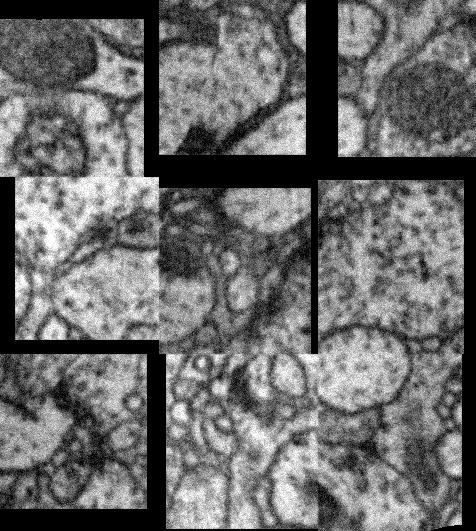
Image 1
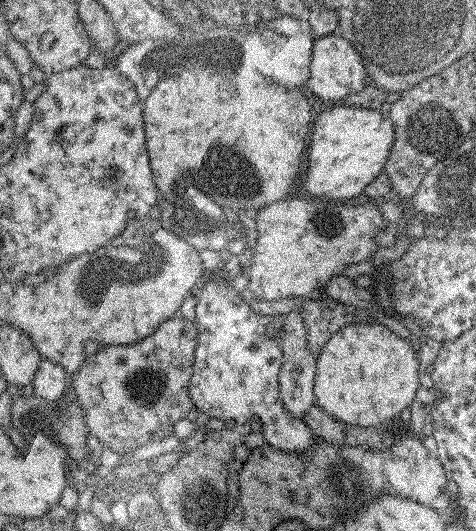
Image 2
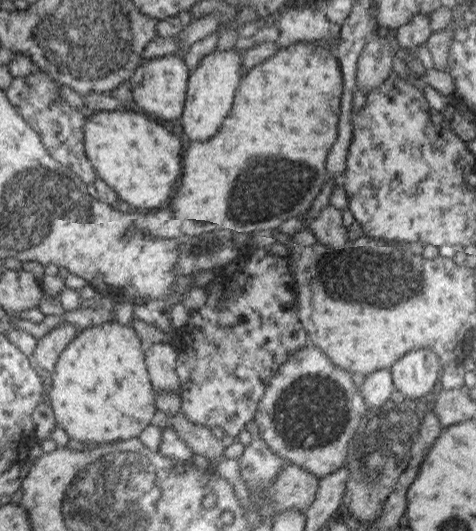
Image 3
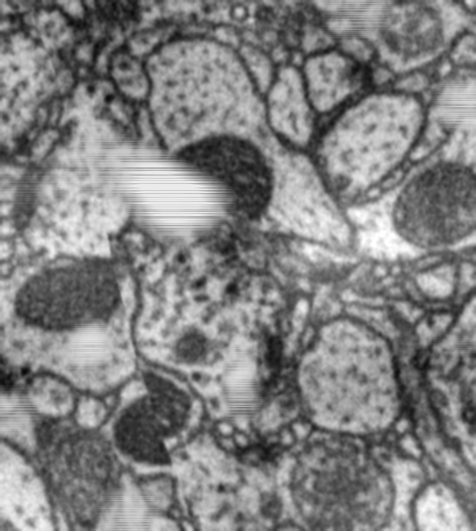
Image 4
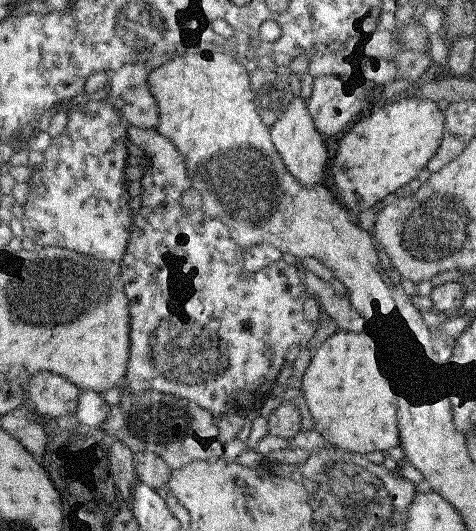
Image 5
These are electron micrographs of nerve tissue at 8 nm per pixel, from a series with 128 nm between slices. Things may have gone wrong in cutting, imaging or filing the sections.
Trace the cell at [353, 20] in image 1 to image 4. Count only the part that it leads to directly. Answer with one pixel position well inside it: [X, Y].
[331, 78]

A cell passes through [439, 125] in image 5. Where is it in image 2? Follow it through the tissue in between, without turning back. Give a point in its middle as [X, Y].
[348, 150]

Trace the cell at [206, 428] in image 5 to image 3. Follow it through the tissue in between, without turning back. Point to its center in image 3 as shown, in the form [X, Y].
[310, 411]

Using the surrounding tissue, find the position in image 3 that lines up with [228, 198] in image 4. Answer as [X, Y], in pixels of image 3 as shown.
[263, 210]

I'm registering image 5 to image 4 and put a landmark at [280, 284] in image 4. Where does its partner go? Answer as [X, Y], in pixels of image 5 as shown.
[284, 296]

